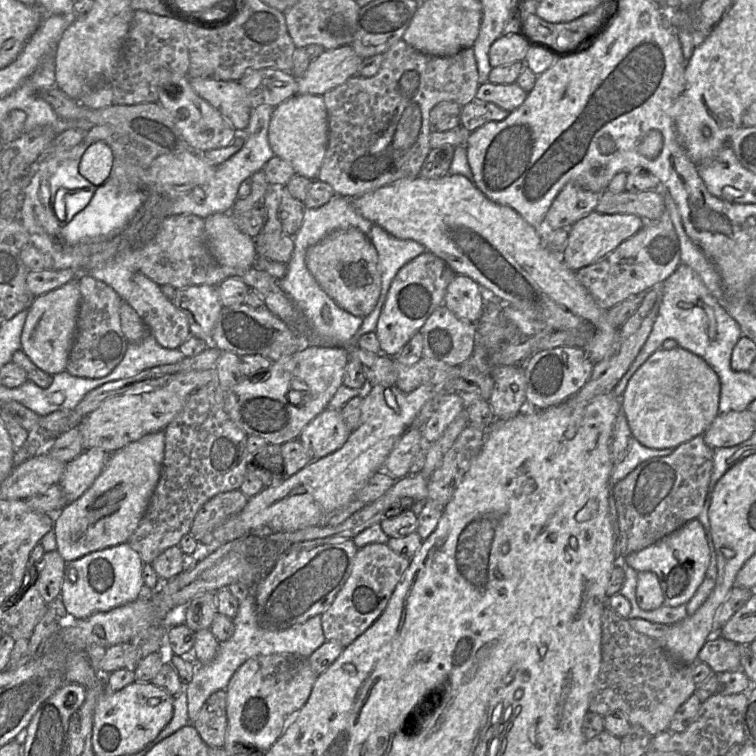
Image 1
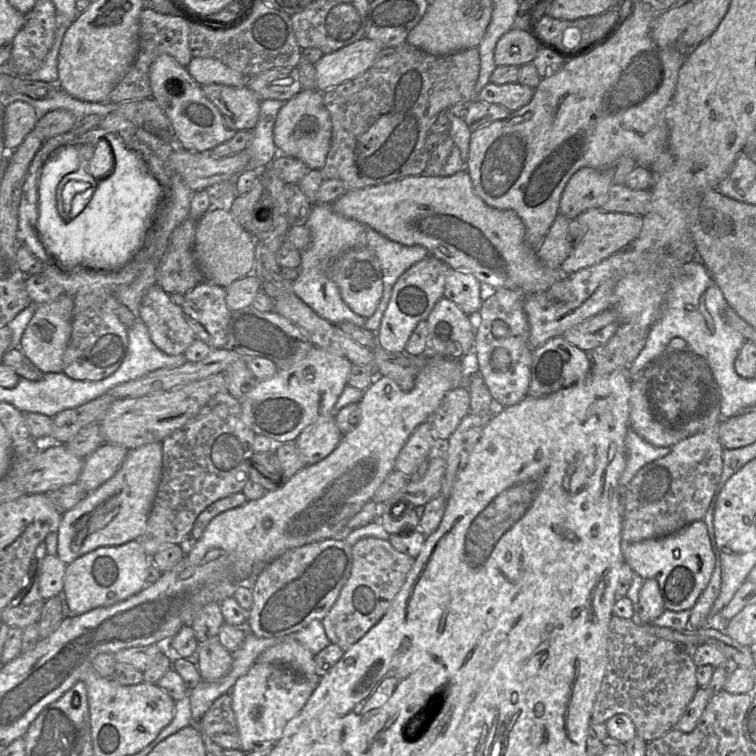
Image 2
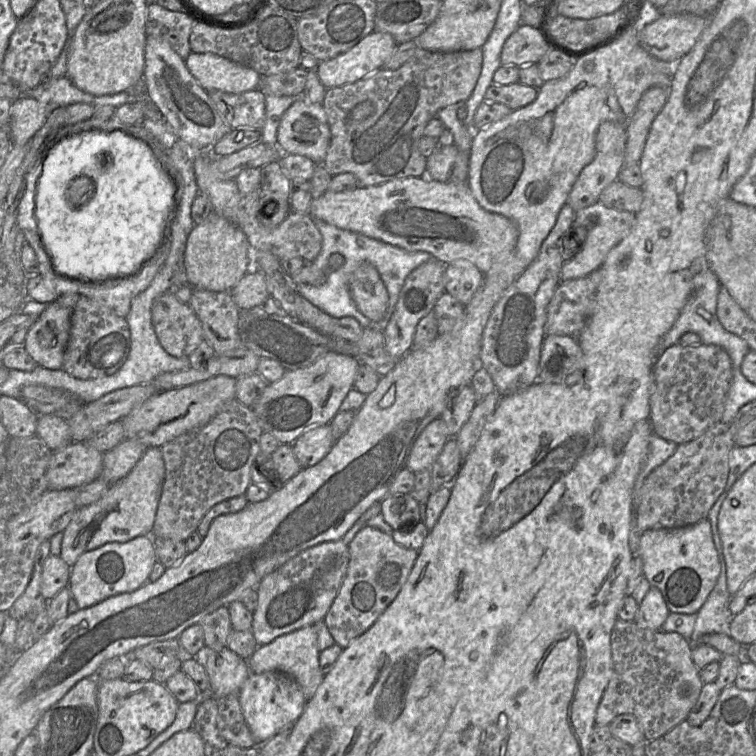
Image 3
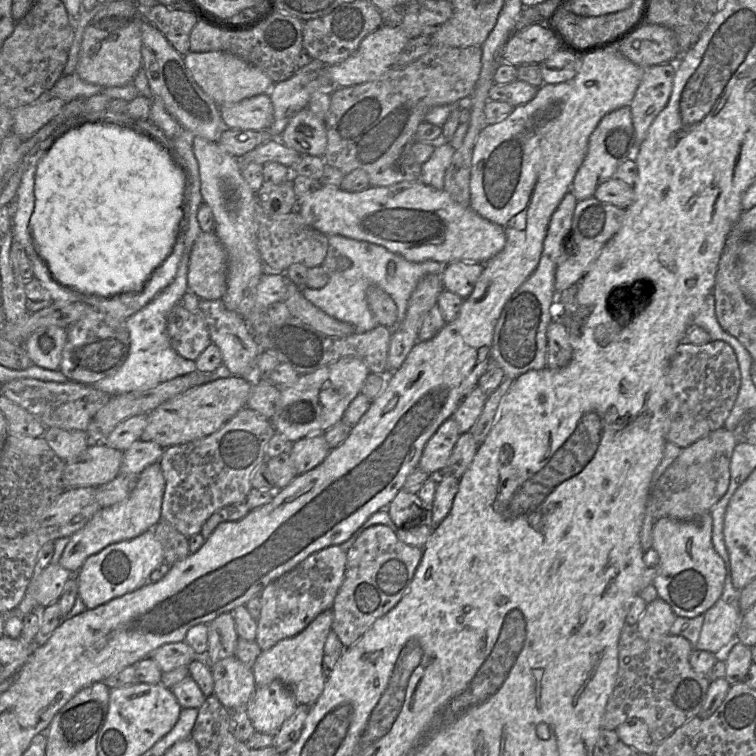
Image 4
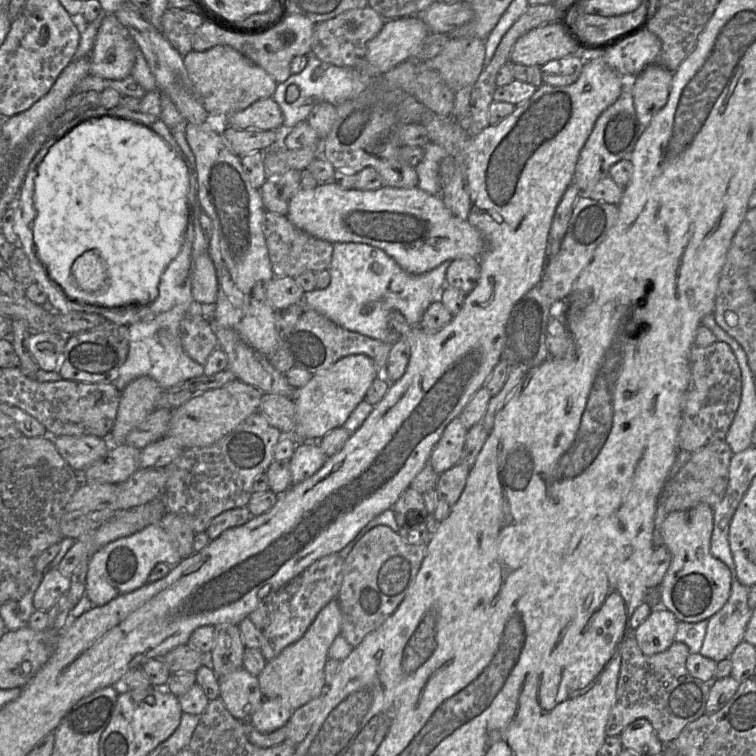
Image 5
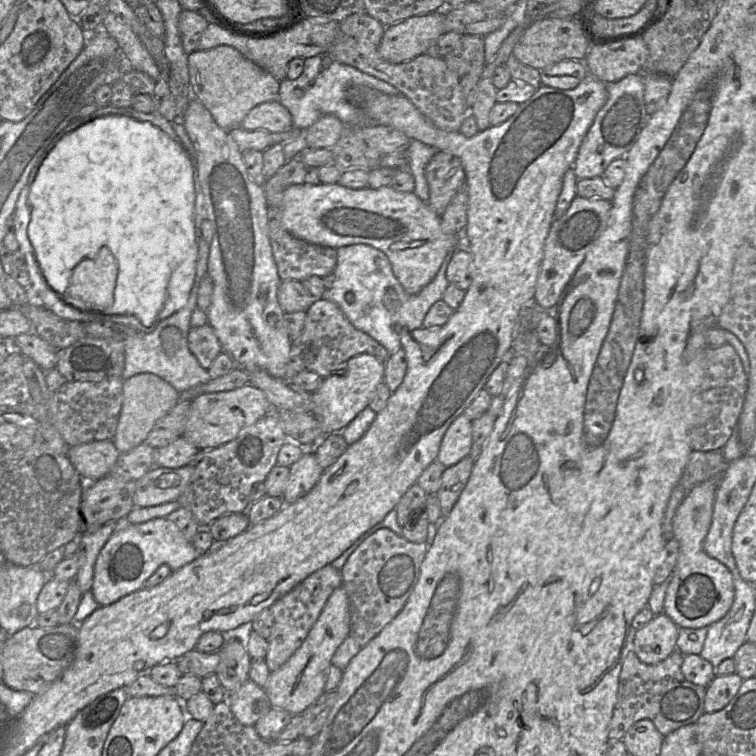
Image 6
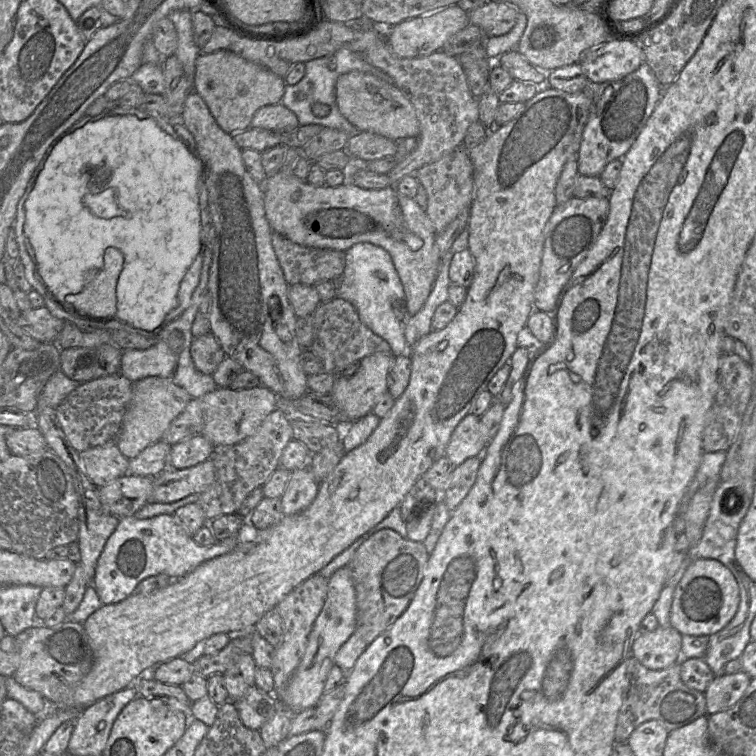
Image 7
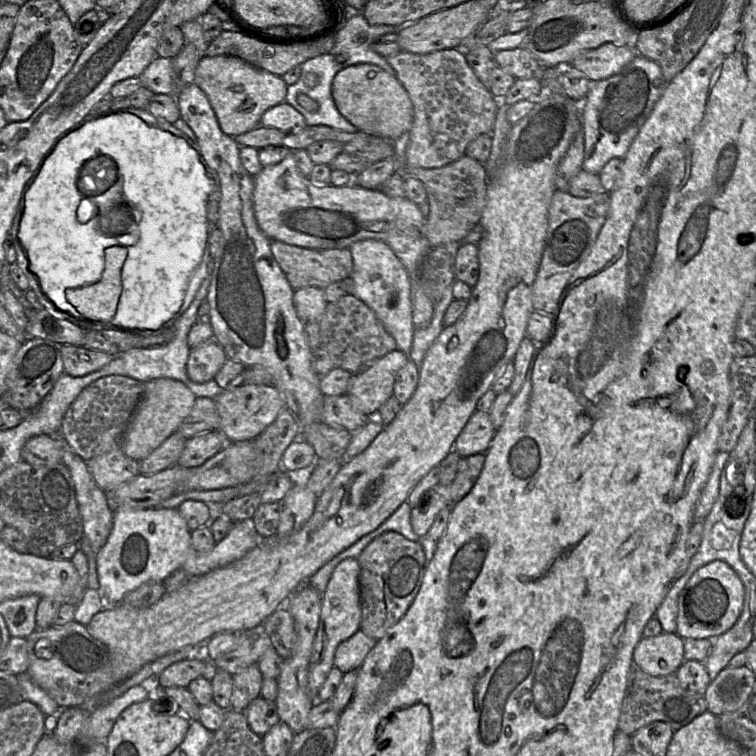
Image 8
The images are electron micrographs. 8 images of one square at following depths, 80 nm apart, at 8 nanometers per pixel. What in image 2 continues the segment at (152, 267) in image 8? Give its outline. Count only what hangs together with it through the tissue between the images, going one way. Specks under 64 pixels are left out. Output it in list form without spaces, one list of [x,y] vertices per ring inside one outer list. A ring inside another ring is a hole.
[[[71,131],[59,134],[53,138],[50,138],[44,142],[40,150],[36,153],[34,159],[32,160],[30,167],[28,169],[28,173],[26,176],[26,180],[22,190],[22,197],[19,206],[19,216],[18,216],[18,224],[19,224],[19,242],[25,244],[44,264],[49,263],[50,260],[56,258],[63,265],[67,266],[69,270],[74,269],[76,267],[85,267],[93,270],[119,270],[124,267],[130,260],[134,258],[134,256],[141,250],[141,248],[145,245],[148,240],[148,236],[151,233],[151,228],[157,218],[157,213],[160,211],[161,206],[163,205],[163,196],[164,190],[160,183],[156,180],[156,178],[149,171],[148,165],[146,161],[135,151],[129,149],[123,138],[116,134],[106,134],[103,139],[107,140],[110,144],[114,157],[114,167],[112,172],[105,178],[101,180],[96,180],[93,176],[88,173],[88,163],[93,156],[95,145],[88,144],[89,142],[79,143],[79,137],[81,135],[77,135]],[[70,181],[80,181],[89,183],[90,187],[94,188],[94,193],[92,195],[91,200],[84,208],[84,210],[72,219],[64,219],[59,211],[59,205],[61,204],[61,200],[63,200],[64,206],[67,204],[64,198],[65,186]]]

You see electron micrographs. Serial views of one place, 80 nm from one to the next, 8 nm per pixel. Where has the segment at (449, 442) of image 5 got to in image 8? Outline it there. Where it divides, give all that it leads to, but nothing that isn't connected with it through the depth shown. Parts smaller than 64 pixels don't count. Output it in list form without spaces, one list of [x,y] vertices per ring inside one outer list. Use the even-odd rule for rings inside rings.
[[[475,411],[458,435],[454,450],[460,457],[485,453],[496,433],[489,412]]]

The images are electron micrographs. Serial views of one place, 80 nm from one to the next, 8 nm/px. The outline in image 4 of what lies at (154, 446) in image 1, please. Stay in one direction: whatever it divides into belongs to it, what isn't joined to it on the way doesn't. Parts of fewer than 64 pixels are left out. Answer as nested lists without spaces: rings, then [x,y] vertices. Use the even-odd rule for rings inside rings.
[[[156,462],[138,475],[136,486],[125,500],[110,507],[102,507],[83,528],[69,537],[59,564],[72,574],[76,573],[88,557],[108,545],[133,539],[149,529],[154,529],[161,520],[164,492],[164,475],[160,462]]]

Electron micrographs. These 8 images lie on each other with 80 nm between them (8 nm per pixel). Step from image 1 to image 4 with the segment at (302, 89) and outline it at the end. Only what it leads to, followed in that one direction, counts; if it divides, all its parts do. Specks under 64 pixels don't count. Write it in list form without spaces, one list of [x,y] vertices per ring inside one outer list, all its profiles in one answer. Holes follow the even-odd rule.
[[[381,25],[368,34],[359,44],[357,50],[347,59],[333,65],[325,65],[326,76],[334,88],[354,86],[375,80],[395,66],[396,59],[410,38],[397,26]]]

